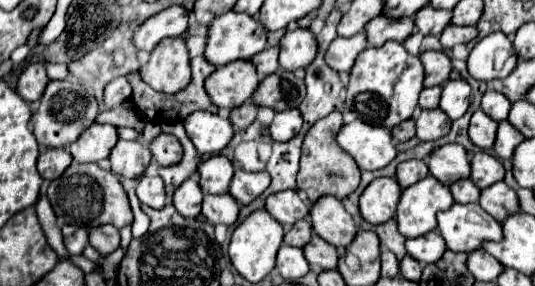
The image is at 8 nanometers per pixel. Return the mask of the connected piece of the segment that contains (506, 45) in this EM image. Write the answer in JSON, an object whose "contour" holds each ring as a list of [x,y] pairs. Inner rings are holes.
{"contour":[[[490,33],[482,41],[474,45],[468,55],[468,73],[478,81],[504,79],[516,67],[516,53],[512,49],[512,41],[504,33]],[[498,53],[504,53],[504,61],[498,63]]]}

